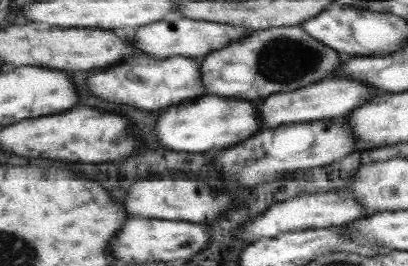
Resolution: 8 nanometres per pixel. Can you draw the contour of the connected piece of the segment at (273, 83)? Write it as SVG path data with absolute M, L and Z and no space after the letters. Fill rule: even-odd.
M300 25L289 28L269 28L252 31L247 38L229 44L229 48L196 58L200 61L207 94L255 102L271 95L291 92L317 83L321 78L333 78L344 56L309 36Z

